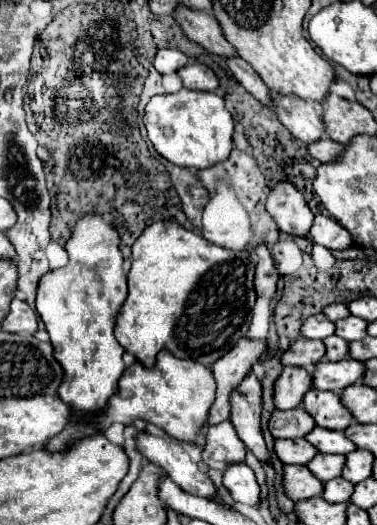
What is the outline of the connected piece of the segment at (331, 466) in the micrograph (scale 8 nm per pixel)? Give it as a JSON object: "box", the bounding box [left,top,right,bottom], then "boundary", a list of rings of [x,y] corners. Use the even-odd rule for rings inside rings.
{"box":[306,452,346,482],"boundary":[[[318,452],[306,466],[310,468],[310,472],[320,478],[322,482],[328,482],[332,478],[338,478],[342,468],[344,468],[344,460],[346,456],[340,454],[322,454]]]}

